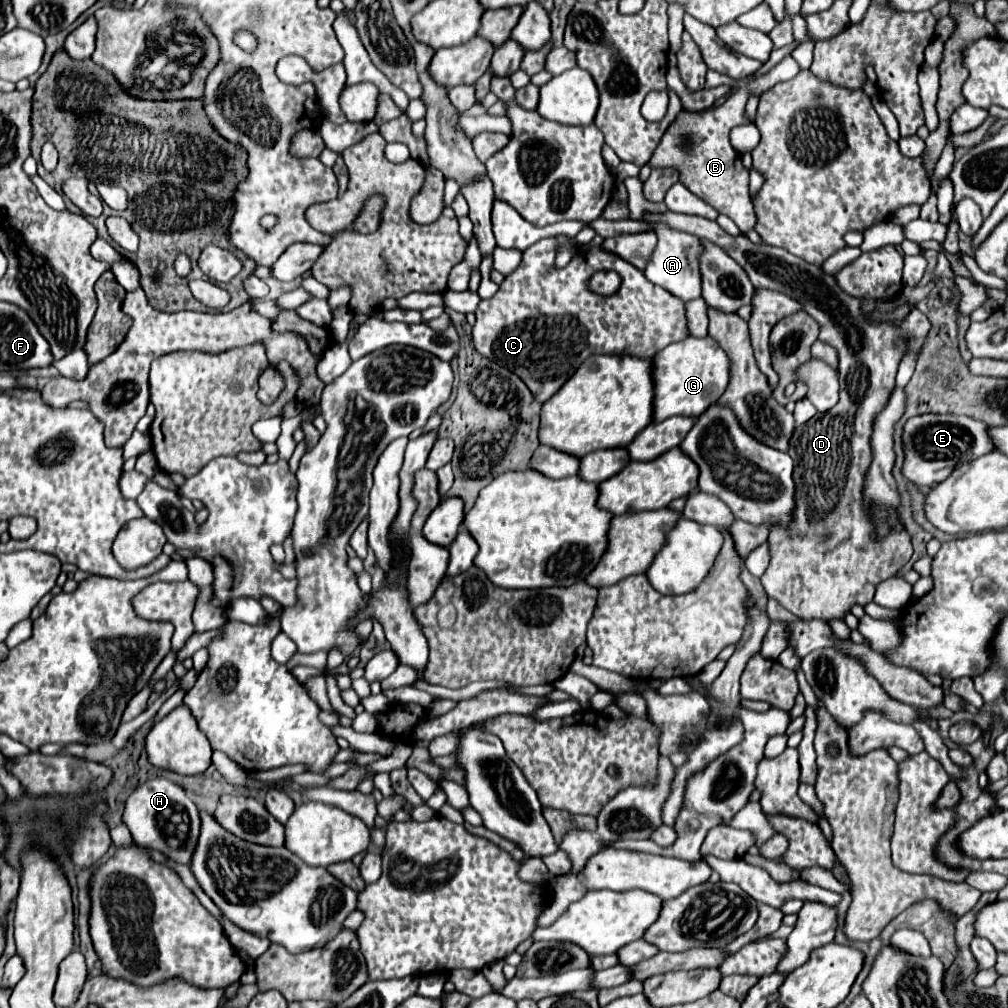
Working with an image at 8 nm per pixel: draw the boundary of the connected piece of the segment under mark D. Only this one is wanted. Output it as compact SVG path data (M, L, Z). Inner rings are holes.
M647 211L643 213L643 221L663 223L671 229L715 243L745 269L755 287L795 297L821 325L819 339L837 349L841 383L839 403L795 427L793 437L789 439L787 455L795 461L795 509L787 527L775 525L769 533L771 563L761 577L761 583L771 599L779 601L799 619L843 619L851 605L867 605L873 601L877 585L891 575L897 575L913 555L911 539L890 509L891 531L885 537L877 537L873 517L863 507L863 487L873 461L869 445L873 421L881 409L885 409L889 395L895 389L895 375L901 361L901 351L895 349L893 343L897 337L925 337L931 331L931 321L913 307L901 327L893 327L891 323L867 323L865 313L861 311L861 299L843 293L835 279L825 275L821 267L809 265L781 247L765 243L755 245L745 235L733 237L711 219L673 211Z

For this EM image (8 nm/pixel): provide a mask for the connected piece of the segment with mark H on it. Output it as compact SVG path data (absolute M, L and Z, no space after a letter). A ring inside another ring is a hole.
M167 779L145 781L143 785L139 785L139 789L135 789L129 795L125 803L123 823L131 831L137 845L143 845L145 849L157 849L169 861L191 867L191 859L201 833L201 817L195 803L187 797L183 787Z

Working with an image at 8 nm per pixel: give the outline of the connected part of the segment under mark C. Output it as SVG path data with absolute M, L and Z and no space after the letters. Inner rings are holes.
M553 237L541 239L533 243L529 249L525 249L521 265L511 275L507 275L507 279L499 285L499 291L491 299L483 301L483 305L479 303L475 317L477 317L473 325L475 349L483 357L489 357L497 365L513 371L529 387L529 391L539 403L551 399L551 395L557 393L563 387L563 383L579 369L579 365L593 353L633 355L633 357L651 359L657 351L661 351L669 343L683 341L685 337L691 335L687 327L687 313L683 299L675 297L673 293L665 291L659 285L653 285L643 275L643 271L599 247L583 251L583 259L573 259L567 267L559 269L555 267ZM597 271L617 271L619 275L625 275L617 293L599 295L589 289L589 279Z

